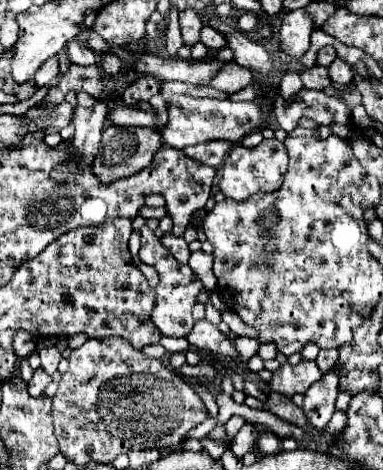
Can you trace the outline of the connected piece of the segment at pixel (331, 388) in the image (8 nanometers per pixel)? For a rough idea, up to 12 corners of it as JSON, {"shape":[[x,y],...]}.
{"shape":[[328,370],[304,394],[304,414],[324,428],[338,398],[338,374]]}

